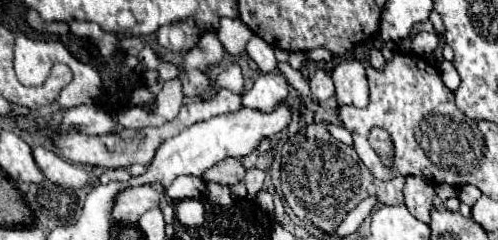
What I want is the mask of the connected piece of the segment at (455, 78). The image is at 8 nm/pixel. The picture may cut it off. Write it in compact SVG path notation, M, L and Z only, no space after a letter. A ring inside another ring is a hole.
M443 61L443 63L439 65L439 73L441 73L443 83L445 83L451 91L455 91L455 89L459 87L459 73L457 73L457 69L453 67L453 63Z

